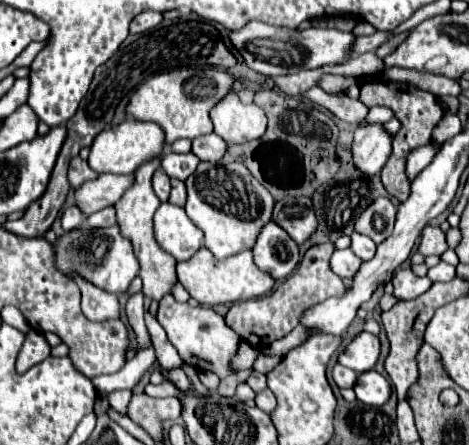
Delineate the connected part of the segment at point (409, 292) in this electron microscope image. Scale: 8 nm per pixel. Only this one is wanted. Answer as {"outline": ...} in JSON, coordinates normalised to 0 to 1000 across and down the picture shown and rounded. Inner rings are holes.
{"outline":[[[849,607],[836,634],[840,634],[840,665],[853,674],[883,674],[921,643],[917,625],[891,625],[878,607]]]}

